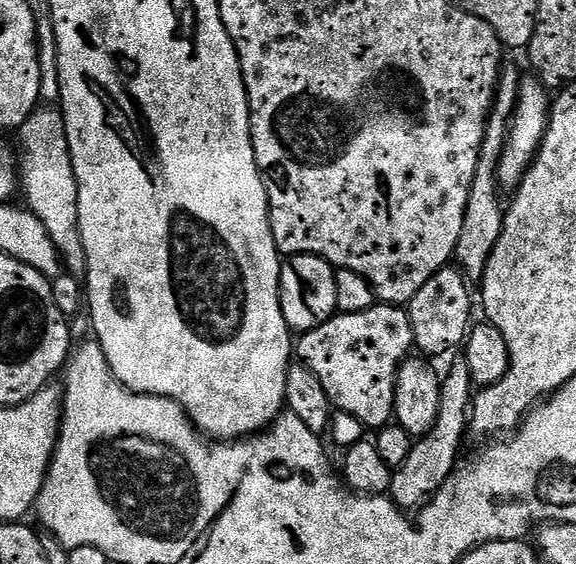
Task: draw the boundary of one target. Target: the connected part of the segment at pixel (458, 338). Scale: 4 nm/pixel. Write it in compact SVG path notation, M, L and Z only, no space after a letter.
M447 265L435 272L435 276L431 276L431 280L427 280L427 284L423 284L423 288L419 288L419 292L415 292L415 296L407 303L413 345L422 355L437 360L440 354L460 351L464 347L471 329L469 317L473 314L473 302L475 306L474 295L473 298L469 295L469 289L470 283L460 269Z

